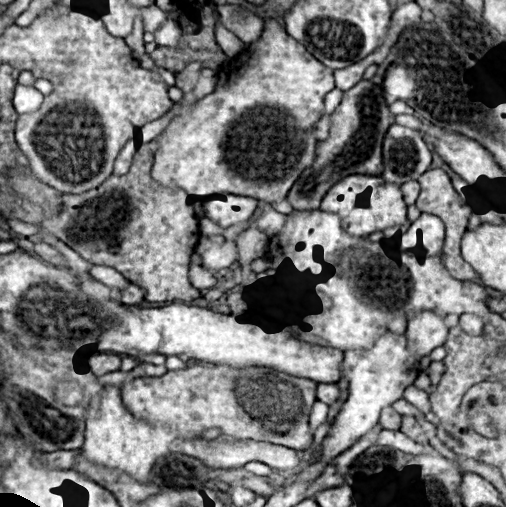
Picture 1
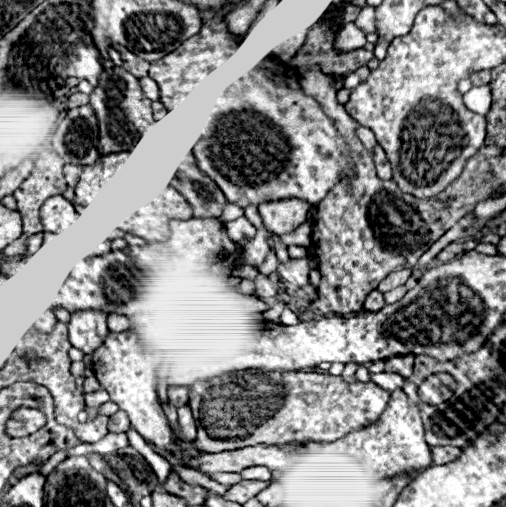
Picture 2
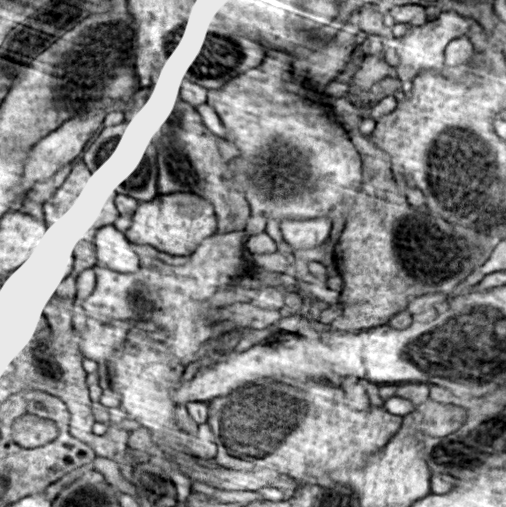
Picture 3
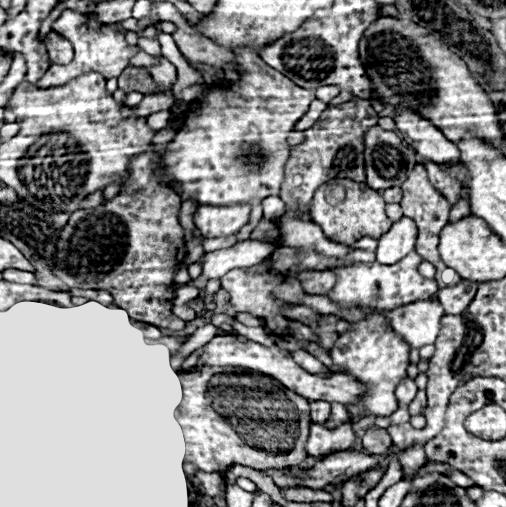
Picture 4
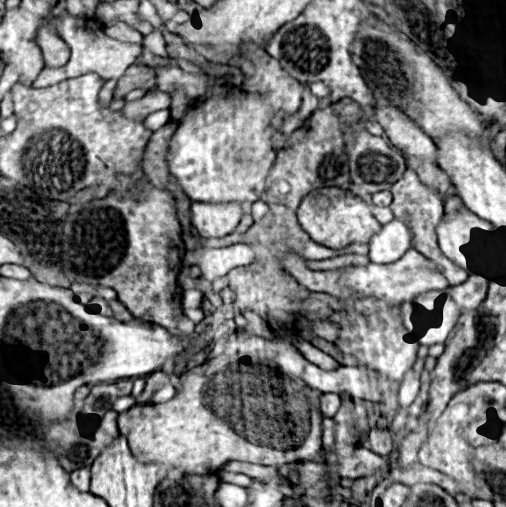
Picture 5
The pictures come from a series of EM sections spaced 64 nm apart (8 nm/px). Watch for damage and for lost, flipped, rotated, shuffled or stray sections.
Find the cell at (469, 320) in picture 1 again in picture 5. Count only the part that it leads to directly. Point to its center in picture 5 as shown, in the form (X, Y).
(474, 290)

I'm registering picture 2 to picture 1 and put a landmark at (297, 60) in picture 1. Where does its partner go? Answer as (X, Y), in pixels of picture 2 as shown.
(188, 55)

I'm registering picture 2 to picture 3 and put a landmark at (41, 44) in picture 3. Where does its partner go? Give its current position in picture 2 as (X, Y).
(6, 25)

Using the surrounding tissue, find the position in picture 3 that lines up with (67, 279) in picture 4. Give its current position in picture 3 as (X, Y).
(450, 281)

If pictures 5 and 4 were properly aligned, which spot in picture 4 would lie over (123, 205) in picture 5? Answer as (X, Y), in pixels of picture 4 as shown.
(127, 211)

